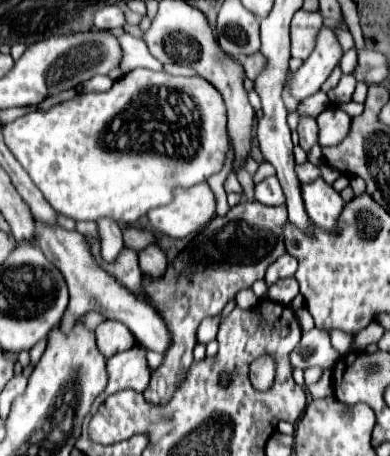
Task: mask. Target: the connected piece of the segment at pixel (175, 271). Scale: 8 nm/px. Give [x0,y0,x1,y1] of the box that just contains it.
[142,201,288,403]

